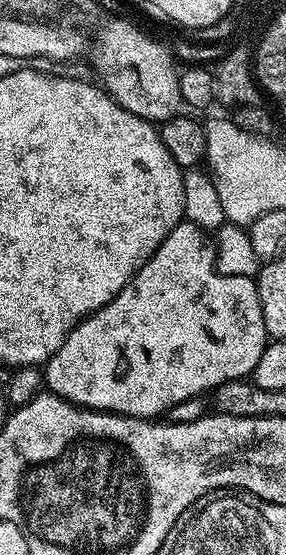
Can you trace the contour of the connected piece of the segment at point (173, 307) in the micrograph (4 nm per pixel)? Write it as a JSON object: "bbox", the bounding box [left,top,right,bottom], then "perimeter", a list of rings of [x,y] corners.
{"bbox":[45,221,269,420],"perimeter":[[[190,221],[179,223],[165,237],[165,241],[157,249],[157,253],[147,264],[142,267],[136,275],[117,293],[113,301],[109,301],[99,311],[94,311],[88,315],[82,323],[78,323],[70,333],[67,340],[57,349],[57,353],[52,359],[47,360],[45,370],[47,370],[47,383],[50,394],[59,395],[66,399],[68,403],[86,407],[92,411],[104,413],[114,413],[117,415],[132,415],[134,419],[154,420],[162,411],[167,411],[170,407],[175,407],[178,403],[183,403],[186,399],[195,399],[198,395],[214,392],[216,387],[223,383],[228,383],[234,379],[247,379],[252,374],[261,361],[261,353],[267,347],[269,336],[265,327],[265,320],[262,316],[262,305],[258,299],[258,285],[254,278],[249,276],[222,276],[215,271],[214,254],[209,253],[209,235],[202,227]]]}

